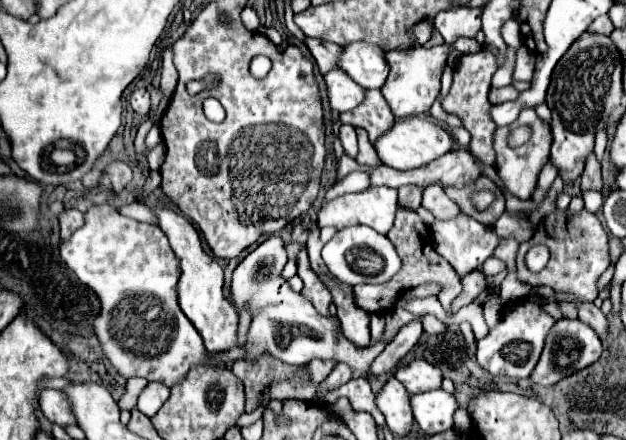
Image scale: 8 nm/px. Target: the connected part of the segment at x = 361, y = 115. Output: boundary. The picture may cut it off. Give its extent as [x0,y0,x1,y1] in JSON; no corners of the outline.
[340,90,394,142]

